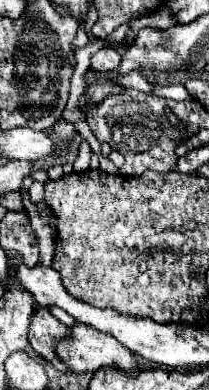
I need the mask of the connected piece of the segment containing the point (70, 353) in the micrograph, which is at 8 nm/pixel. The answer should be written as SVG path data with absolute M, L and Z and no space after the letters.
M75 323L73 325L73 333L71 333L71 339L67 341L61 341L59 347L57 347L57 353L59 357L75 371L75 373L95 373L97 369L101 367L111 367L111 369L119 369L123 373L139 373L141 367L135 359L135 353L133 351L127 351L127 347L123 347L123 343L119 343L115 337L107 335L107 333L101 333L97 331L95 327L91 325L85 325L85 323Z

